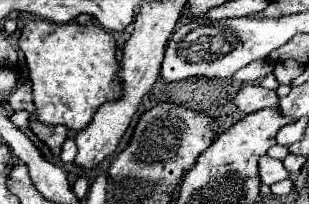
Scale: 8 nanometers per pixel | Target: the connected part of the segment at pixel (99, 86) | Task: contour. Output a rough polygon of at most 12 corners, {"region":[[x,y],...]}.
{"region":[[30,19],[40,123],[80,131],[122,97],[116,39],[100,25]]}

